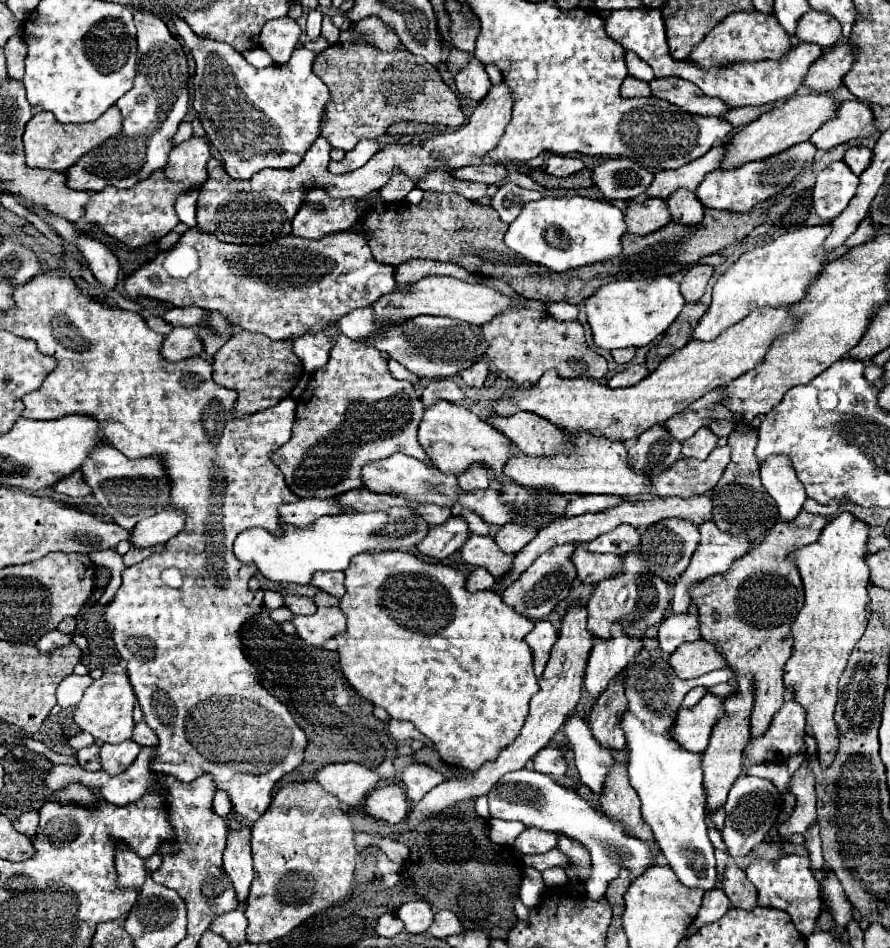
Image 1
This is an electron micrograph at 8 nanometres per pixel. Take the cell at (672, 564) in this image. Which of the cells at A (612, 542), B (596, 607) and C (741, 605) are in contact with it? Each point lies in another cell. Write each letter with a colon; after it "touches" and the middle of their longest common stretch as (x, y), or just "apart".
A: touches (639, 540)
B: touches (649, 568)
C: apart

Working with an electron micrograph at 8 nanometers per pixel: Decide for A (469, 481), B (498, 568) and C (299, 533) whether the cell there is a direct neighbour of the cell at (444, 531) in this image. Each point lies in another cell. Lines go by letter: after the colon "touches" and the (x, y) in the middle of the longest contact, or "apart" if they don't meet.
A: apart
B: touches (463, 542)
C: touches (423, 538)

